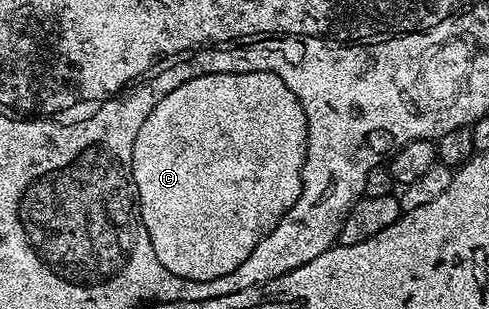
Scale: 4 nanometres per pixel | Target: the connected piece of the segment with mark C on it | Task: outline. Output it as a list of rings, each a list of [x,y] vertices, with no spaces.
[[[221,72],[220,74],[204,74],[200,78],[192,78],[172,94],[160,98],[156,106],[152,106],[152,114],[144,118],[144,126],[140,126],[140,134],[136,134],[136,142],[132,146],[132,178],[138,191],[138,209],[142,215],[144,226],[148,230],[148,238],[152,242],[152,250],[156,250],[156,258],[160,258],[160,266],[164,270],[172,270],[180,278],[188,278],[196,282],[208,282],[212,278],[224,278],[224,274],[232,274],[252,250],[267,236],[284,218],[286,211],[300,198],[302,193],[302,167],[306,161],[306,115],[292,90],[284,86],[282,79],[271,72]]]

